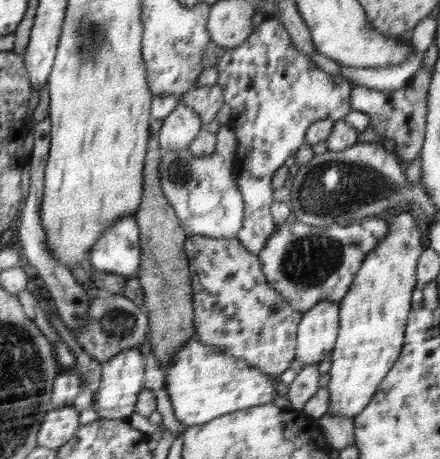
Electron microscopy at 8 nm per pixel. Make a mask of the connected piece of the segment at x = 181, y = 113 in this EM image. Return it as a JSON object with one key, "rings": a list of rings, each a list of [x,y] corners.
{"rings":[[[183,102],[177,106],[164,119],[161,129],[157,133],[160,147],[169,150],[183,151],[197,137],[203,122],[193,108]]]}

